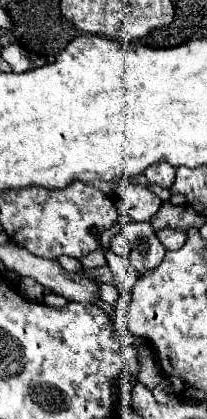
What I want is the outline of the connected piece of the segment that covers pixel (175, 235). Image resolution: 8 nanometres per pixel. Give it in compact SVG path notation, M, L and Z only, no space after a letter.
M165 228L165 230L159 230L157 236L159 236L161 244L163 244L167 250L175 250L175 248L179 248L181 244L185 244L185 240L187 240L187 230Z

